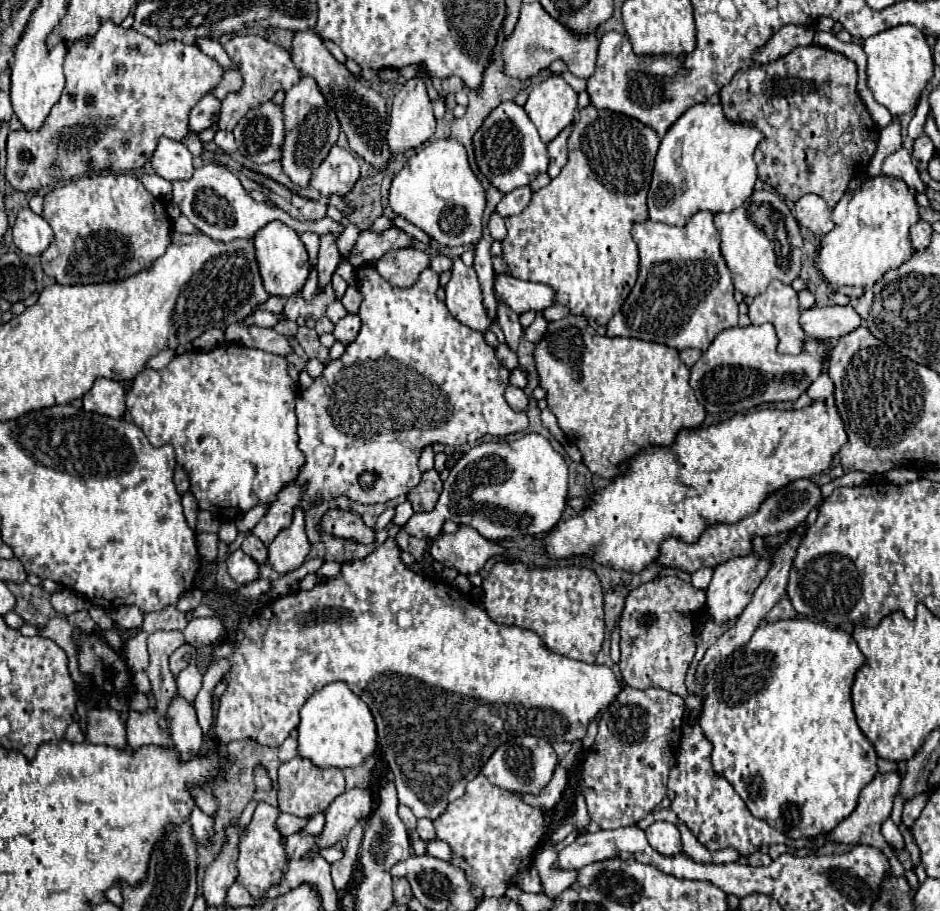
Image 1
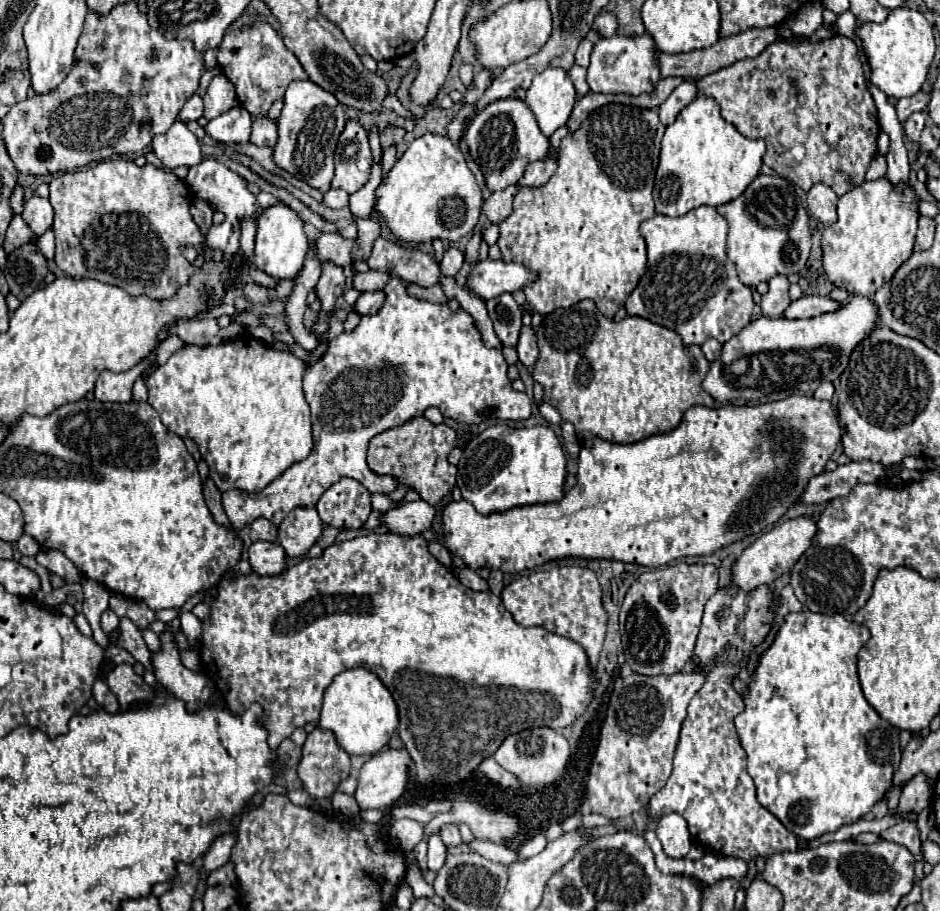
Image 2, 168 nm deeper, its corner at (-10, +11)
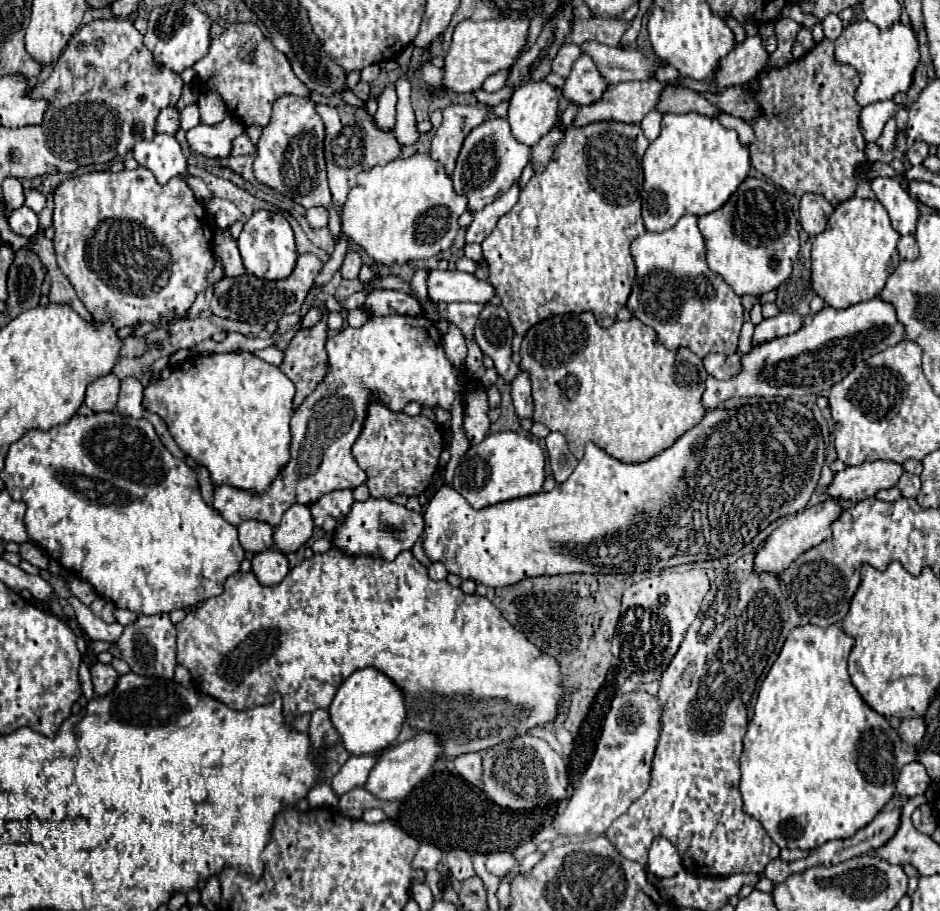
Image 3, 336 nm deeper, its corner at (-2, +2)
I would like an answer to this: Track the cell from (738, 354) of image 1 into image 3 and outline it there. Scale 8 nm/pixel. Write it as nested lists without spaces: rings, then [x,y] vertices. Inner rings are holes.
[[[882,299],[856,303],[846,309],[824,307],[820,313],[804,321],[804,325],[796,333],[786,335],[786,337],[776,337],[762,345],[752,345],[748,353],[740,355],[738,375],[730,379],[708,377],[702,403],[706,409],[716,409],[722,401],[732,399],[732,397],[786,397],[788,399],[788,397],[802,397],[802,395],[820,395],[820,391],[830,389],[834,383],[846,377],[846,373],[854,369],[854,363],[880,353],[886,347],[900,343],[902,339],[904,339],[904,327],[896,321],[894,307],[890,303],[884,303]]]

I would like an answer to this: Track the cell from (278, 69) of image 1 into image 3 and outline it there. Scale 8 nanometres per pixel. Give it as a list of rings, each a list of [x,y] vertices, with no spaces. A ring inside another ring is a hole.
[[[254,23],[232,25],[218,39],[212,39],[208,55],[196,61],[194,71],[208,89],[216,89],[222,95],[228,111],[246,127],[254,123],[266,127],[272,117],[272,103],[278,97],[288,93],[302,97],[310,95],[304,83],[294,75],[286,55],[276,51],[272,41],[264,37]]]

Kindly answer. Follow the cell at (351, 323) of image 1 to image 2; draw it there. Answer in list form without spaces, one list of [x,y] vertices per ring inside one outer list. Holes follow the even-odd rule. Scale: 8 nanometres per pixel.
[[[376,290],[376,292],[362,292],[360,298],[358,298],[358,302],[354,304],[354,310],[360,312],[362,316],[374,314],[374,312],[378,312],[378,308],[382,308],[384,300],[386,300],[386,294],[384,294],[382,290]]]

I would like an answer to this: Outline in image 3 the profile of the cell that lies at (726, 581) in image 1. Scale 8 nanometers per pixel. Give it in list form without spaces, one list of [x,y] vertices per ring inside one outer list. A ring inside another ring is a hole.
[[[826,499],[824,503],[816,505],[816,507],[808,507],[796,515],[792,515],[792,519],[786,519],[766,541],[764,545],[756,551],[756,557],[754,557],[754,573],[774,573],[776,577],[784,573],[784,569],[796,561],[802,553],[806,553],[808,549],[820,545],[822,541],[830,539],[832,537],[832,531],[830,531],[830,525],[832,521],[838,519],[840,515],[840,507],[834,499]]]

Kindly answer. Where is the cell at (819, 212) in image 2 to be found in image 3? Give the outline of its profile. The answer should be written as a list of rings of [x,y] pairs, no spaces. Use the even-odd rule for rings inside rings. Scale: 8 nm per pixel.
[[[806,193],[800,199],[800,225],[808,235],[818,235],[826,229],[828,217],[834,211],[834,207],[816,193]]]

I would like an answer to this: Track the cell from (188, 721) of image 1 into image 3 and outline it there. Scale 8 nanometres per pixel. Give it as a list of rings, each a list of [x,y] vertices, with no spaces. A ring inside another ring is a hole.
[[[166,613],[158,615],[140,615],[136,623],[128,625],[118,639],[118,647],[122,651],[122,659],[130,665],[130,669],[142,677],[162,677],[162,679],[174,679],[174,667],[176,667],[176,639],[175,625],[170,621]]]

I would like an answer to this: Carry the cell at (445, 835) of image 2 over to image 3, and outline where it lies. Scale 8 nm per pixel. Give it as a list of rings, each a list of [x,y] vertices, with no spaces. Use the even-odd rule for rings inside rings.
[[[452,849],[452,851],[446,851],[444,857],[446,857],[446,863],[448,863],[450,873],[458,881],[464,881],[464,879],[468,879],[468,877],[474,875],[474,869],[472,869],[472,861],[470,861],[468,851],[464,851],[464,849]]]

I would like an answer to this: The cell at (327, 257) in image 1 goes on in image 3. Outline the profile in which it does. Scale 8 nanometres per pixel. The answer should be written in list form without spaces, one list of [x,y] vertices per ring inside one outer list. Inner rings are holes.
[[[322,303],[320,305],[322,319],[310,327],[310,329],[298,329],[294,339],[290,341],[284,361],[280,369],[294,381],[296,385],[296,397],[294,397],[294,407],[298,407],[306,395],[314,391],[318,381],[326,375],[328,371],[328,357],[326,357],[326,319],[328,319],[328,309]]]

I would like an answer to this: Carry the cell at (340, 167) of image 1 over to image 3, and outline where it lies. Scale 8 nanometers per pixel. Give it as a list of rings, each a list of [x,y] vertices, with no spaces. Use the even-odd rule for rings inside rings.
[[[316,105],[320,117],[326,125],[326,139],[324,139],[324,153],[326,153],[326,165],[328,165],[328,183],[332,191],[334,207],[340,211],[340,207],[346,203],[348,191],[354,189],[358,173],[372,169],[376,165],[386,165],[388,161],[396,159],[400,155],[400,143],[392,137],[392,133],[384,133],[376,129],[374,119],[366,113],[366,109],[356,107],[328,107],[328,105]]]

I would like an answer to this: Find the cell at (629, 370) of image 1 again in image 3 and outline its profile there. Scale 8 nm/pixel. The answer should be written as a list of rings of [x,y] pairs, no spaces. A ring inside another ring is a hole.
[[[590,311],[586,313],[578,313],[578,315],[556,315],[556,317],[550,317],[546,321],[540,321],[538,325],[530,327],[524,335],[524,341],[522,341],[522,347],[520,347],[520,355],[522,355],[522,363],[520,363],[520,369],[526,369],[530,373],[530,379],[532,379],[532,397],[534,397],[534,421],[540,421],[544,423],[550,431],[558,431],[562,429],[562,435],[566,437],[568,441],[568,447],[570,447],[570,453],[580,459],[584,455],[584,445],[588,441],[596,443],[600,449],[604,449],[610,457],[614,459],[620,459],[624,463],[640,463],[640,461],[648,461],[650,457],[658,455],[660,451],[668,449],[680,435],[684,435],[688,429],[692,429],[694,425],[698,425],[706,413],[704,405],[702,405],[702,393],[704,393],[704,381],[708,377],[704,365],[702,365],[702,359],[698,355],[694,355],[690,349],[686,347],[680,347],[676,351],[668,351],[662,343],[658,343],[658,335],[654,333],[654,329],[650,329],[648,325],[640,323],[636,317],[628,319],[628,321],[616,321],[612,327],[604,329],[596,323],[594,315]]]

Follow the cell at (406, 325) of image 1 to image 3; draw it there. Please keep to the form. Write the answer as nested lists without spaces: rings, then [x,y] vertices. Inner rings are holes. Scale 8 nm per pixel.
[[[390,315],[390,317],[370,317],[360,329],[342,329],[336,337],[328,339],[326,343],[328,351],[328,373],[318,383],[314,393],[302,401],[302,405],[294,411],[290,427],[292,427],[292,443],[290,463],[280,471],[276,481],[270,485],[268,493],[264,495],[252,495],[248,491],[220,485],[214,491],[214,509],[234,527],[238,527],[246,519],[256,519],[270,523],[272,527],[278,525],[282,515],[296,503],[300,505],[312,505],[322,495],[336,491],[336,489],[356,489],[358,485],[364,485],[366,473],[358,467],[358,463],[352,457],[352,445],[358,441],[362,433],[362,425],[366,421],[366,413],[370,407],[370,401],[380,401],[390,411],[400,413],[404,407],[412,401],[426,405],[430,409],[446,409],[452,411],[452,403],[458,395],[476,389],[476,383],[466,375],[464,369],[458,369],[444,353],[442,347],[442,335],[436,329],[436,323],[424,315],[410,317],[410,315]]]

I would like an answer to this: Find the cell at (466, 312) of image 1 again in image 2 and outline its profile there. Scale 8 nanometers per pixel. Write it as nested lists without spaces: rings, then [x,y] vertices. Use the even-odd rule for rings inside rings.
[[[474,230],[474,234],[470,236],[470,240],[468,240],[468,244],[466,244],[466,260],[470,260],[472,264],[478,262],[480,242],[482,242],[482,232],[480,232],[480,230]]]

